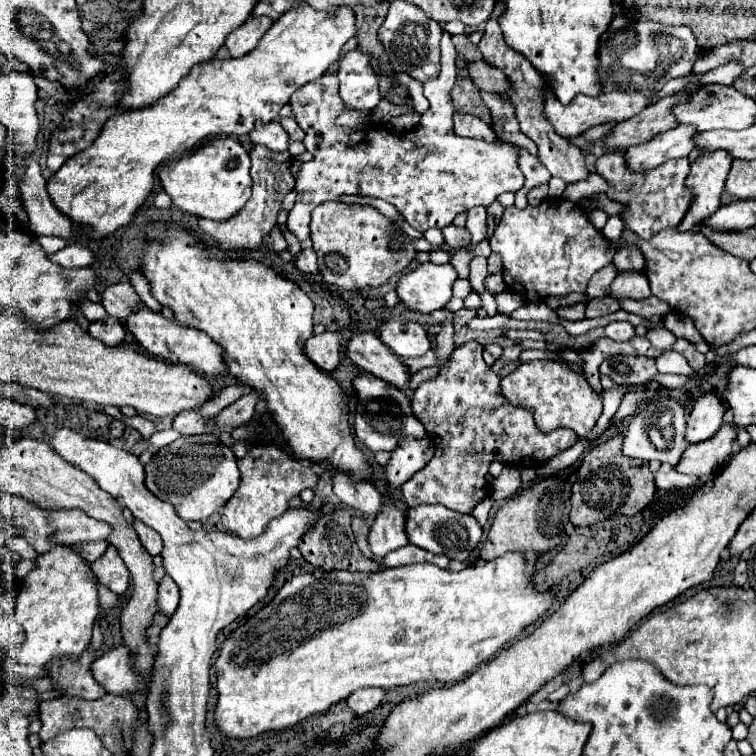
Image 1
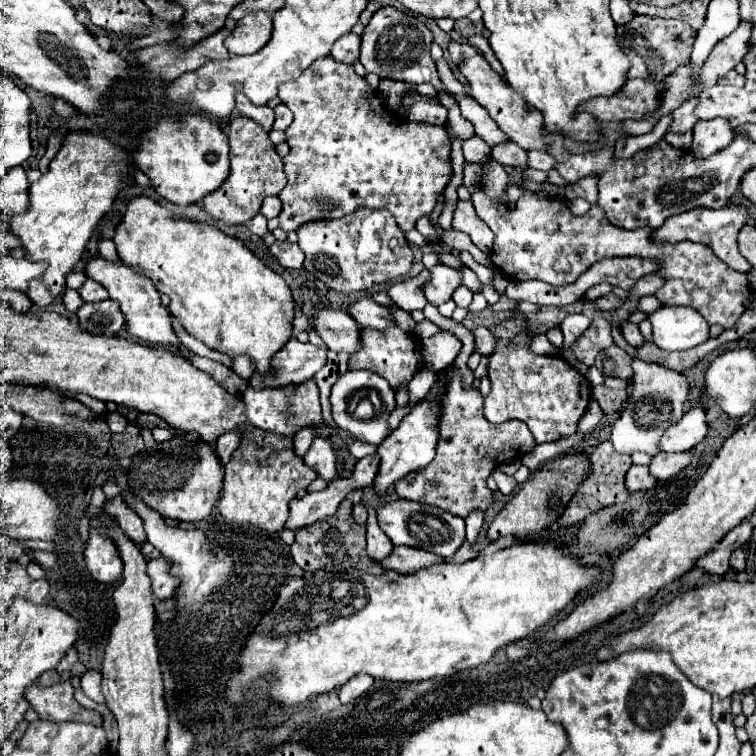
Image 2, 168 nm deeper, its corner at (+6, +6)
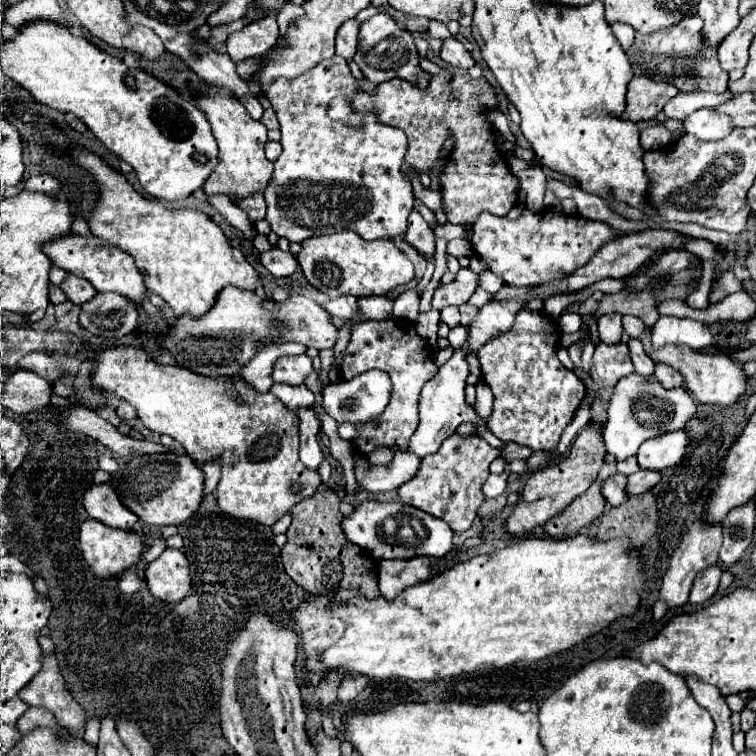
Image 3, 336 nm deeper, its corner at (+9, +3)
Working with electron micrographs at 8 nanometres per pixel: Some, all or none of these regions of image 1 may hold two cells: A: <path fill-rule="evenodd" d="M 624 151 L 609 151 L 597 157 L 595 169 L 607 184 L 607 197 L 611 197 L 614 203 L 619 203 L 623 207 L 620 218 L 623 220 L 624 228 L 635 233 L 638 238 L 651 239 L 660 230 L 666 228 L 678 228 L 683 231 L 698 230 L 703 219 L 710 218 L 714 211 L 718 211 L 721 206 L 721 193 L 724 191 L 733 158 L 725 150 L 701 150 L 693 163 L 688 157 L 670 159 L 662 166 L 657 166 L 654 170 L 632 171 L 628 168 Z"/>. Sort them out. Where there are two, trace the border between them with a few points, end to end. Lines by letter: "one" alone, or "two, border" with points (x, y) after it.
A: two, border (690, 163), (685, 183), (692, 192), (692, 197), (690, 205), (676, 225), (677, 227)

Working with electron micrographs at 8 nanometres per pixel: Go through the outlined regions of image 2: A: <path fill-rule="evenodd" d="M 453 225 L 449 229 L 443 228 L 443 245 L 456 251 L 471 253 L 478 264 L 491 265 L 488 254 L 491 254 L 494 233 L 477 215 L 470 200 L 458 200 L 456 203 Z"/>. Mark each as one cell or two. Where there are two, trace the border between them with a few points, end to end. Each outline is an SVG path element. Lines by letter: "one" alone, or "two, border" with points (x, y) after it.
A: two, border (452, 226), (464, 232), (478, 248), (487, 254)

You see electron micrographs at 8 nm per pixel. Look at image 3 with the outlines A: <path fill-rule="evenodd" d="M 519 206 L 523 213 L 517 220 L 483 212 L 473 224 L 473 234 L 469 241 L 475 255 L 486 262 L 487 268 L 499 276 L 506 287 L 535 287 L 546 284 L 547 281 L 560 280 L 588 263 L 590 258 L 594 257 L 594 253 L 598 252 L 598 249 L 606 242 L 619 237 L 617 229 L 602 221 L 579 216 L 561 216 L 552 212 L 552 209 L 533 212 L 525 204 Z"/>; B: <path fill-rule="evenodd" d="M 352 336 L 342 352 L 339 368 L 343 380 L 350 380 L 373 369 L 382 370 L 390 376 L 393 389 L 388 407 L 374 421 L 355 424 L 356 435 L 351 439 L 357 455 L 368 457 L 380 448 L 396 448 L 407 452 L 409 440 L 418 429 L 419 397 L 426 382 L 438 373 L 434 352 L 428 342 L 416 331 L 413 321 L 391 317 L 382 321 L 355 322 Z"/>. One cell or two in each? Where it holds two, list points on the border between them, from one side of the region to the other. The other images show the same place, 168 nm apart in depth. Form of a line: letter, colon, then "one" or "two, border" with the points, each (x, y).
A: one
B: one

